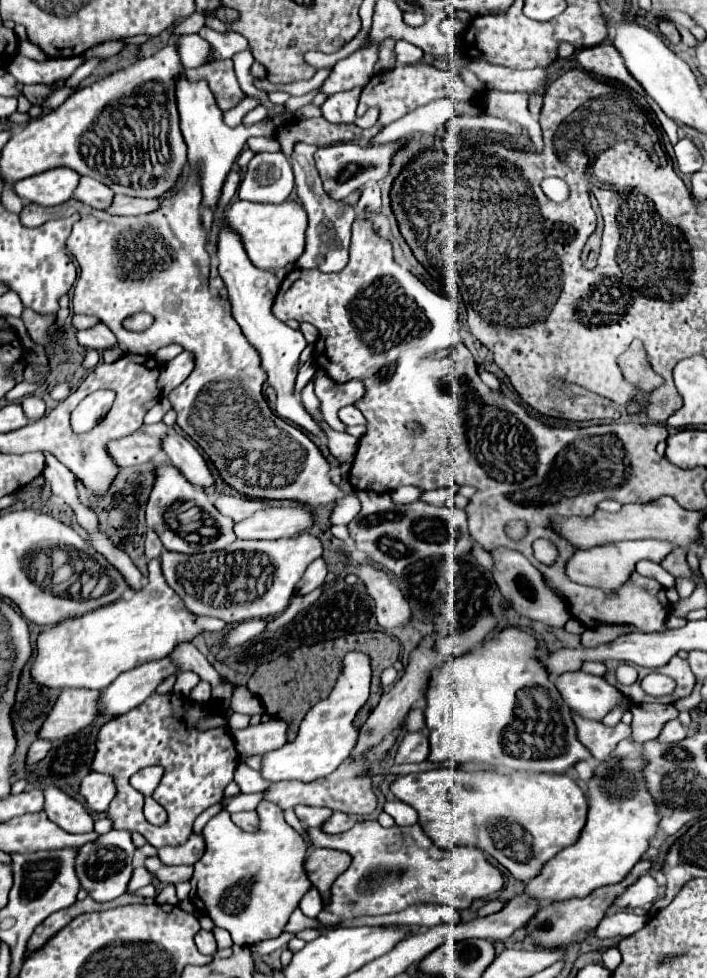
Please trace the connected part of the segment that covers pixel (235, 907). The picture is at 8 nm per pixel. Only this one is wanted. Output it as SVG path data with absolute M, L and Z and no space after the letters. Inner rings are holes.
M261 801L257 807L257 815L259 815L259 827L255 833L249 833L249 831L241 831L229 819L227 811L217 813L203 829L207 847L203 857L195 863L195 873L189 881L191 883L189 899L197 907L197 911L209 915L215 927L227 929L231 933L233 943L239 947L251 947L263 939L279 937L285 931L289 915L299 905L301 897L311 885L311 881L307 879L307 873L303 871L307 845L301 839L301 835L285 823L283 811L275 803Z

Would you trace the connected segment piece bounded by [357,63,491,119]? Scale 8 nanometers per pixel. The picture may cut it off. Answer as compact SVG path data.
M413 63L413 65L397 65L391 71L375 75L369 85L361 91L359 107L357 107L357 117L361 117L369 107L379 107L381 117L379 119L401 119L409 111L415 111L421 105L427 105L435 99L451 99L455 103L463 101L481 101L487 91L491 91L489 85L481 85L481 89L473 89L459 79L459 73L453 69L437 69L427 63Z

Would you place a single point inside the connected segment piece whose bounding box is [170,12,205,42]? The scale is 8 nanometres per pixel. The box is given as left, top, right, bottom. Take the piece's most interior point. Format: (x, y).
(192, 24)

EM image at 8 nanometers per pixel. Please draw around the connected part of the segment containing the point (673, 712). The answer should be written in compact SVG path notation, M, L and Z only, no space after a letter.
M641 703L633 705L631 739L637 743L645 743L657 739L663 725L671 719L677 719L679 711L673 703Z

